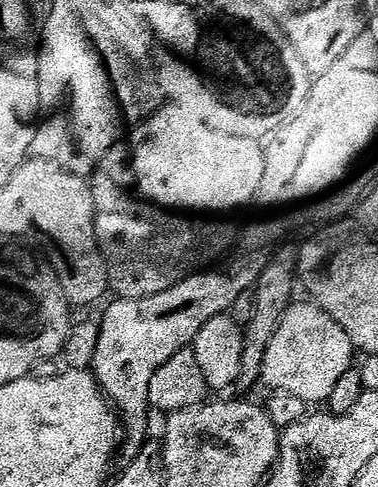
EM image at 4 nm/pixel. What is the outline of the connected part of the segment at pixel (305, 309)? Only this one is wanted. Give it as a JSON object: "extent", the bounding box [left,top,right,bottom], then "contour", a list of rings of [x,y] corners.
{"extent":[259,299,354,401],"contour":[[[308,299],[299,301],[289,305],[282,315],[266,347],[259,380],[300,401],[324,401],[347,375],[354,346],[350,335],[346,335],[344,328],[321,305]]]}

